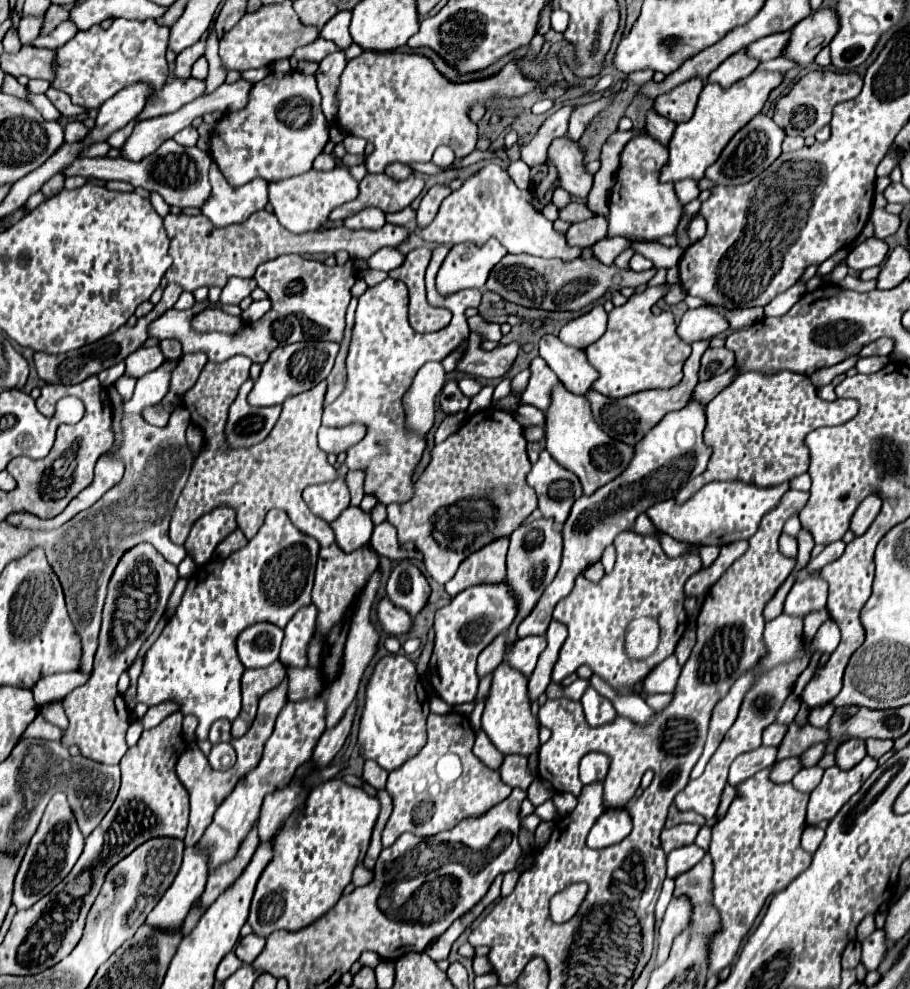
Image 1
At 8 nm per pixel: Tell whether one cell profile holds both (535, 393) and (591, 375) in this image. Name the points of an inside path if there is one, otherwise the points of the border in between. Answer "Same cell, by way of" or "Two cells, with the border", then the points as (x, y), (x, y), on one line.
Two cells, with the border (541, 356), (546, 361), (546, 365), (548, 365), (555, 372), (557, 379), (559, 379), (559, 381), (562, 381), (562, 385)

